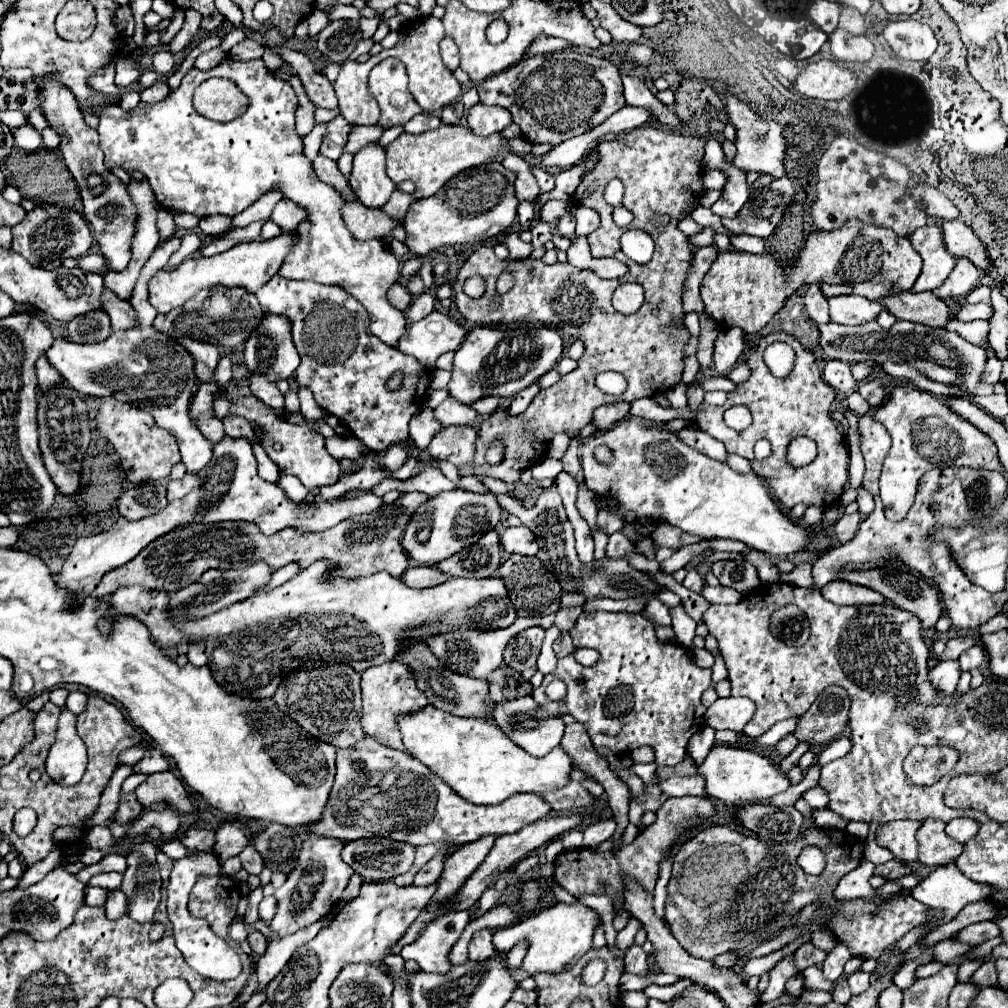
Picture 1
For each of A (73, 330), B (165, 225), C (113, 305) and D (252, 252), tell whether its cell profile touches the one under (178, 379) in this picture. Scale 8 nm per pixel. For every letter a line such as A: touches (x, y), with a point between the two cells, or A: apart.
A: touches (86, 343)
B: touches (168, 237)
C: touches (136, 319)
D: touches (147, 290)

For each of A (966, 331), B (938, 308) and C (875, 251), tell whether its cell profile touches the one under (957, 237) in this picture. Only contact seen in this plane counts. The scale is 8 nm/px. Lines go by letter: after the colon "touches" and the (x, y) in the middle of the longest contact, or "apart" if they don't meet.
A: apart
B: apart
C: apart

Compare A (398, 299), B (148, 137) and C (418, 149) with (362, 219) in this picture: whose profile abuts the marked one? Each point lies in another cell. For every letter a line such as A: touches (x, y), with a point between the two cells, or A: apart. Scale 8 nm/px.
A: apart
B: touches (351, 231)
C: touches (390, 215)

